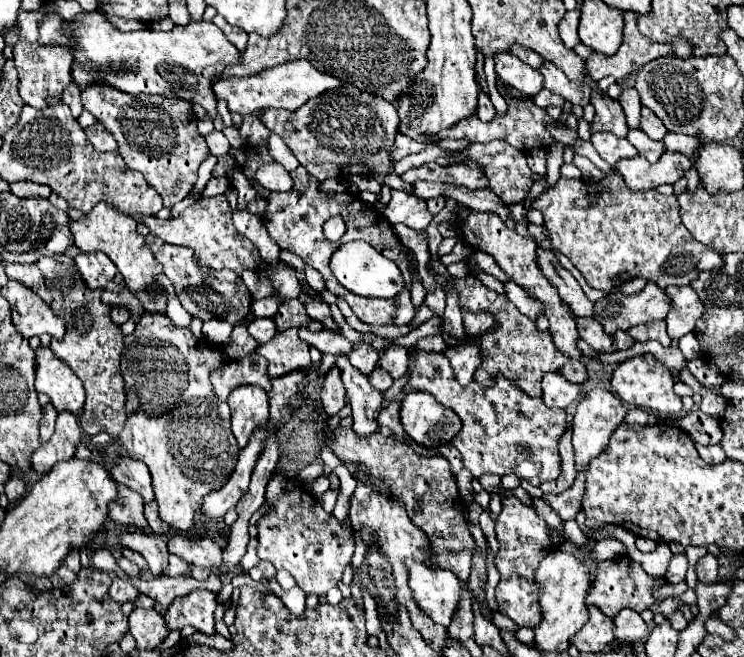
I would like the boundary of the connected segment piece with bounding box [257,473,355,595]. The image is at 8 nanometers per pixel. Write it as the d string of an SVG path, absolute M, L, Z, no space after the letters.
M275 473L267 485L265 499L273 505L273 511L257 523L259 529L259 557L275 565L275 569L289 571L297 585L305 593L325 595L341 579L343 569L353 557L353 537L349 527L339 525L339 521L325 513L321 503L315 501L305 487L295 487L293 491L283 491L285 479Z

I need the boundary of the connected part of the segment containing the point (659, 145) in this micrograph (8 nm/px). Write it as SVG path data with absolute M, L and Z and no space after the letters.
M629 129L627 139L639 149L639 153L649 161L655 163L663 153L667 153L667 147L663 147L663 141L653 141L649 139L641 129Z

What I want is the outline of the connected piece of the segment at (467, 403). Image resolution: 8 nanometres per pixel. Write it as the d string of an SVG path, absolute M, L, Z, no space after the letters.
M417 351L409 361L409 369L411 387L431 393L441 405L453 409L461 417L463 427L453 439L453 445L461 453L465 469L469 469L473 477L483 473L513 473L535 487L559 477L557 445L565 433L565 409L549 409L539 397L527 397L527 393L515 389L515 385L505 377L495 377L493 387L483 387L477 381L461 387L443 353Z

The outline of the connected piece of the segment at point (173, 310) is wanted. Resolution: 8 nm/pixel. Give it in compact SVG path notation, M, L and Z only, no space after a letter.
M159 273L157 283L163 285L163 289L167 289L167 293L169 293L169 295L167 295L167 317L169 317L173 323L181 325L181 327L189 327L189 325L191 325L191 315L181 307L179 299L177 299L177 295L175 295L175 289L173 289L173 285L171 285L171 281L167 281L167 277L165 277L163 273Z

